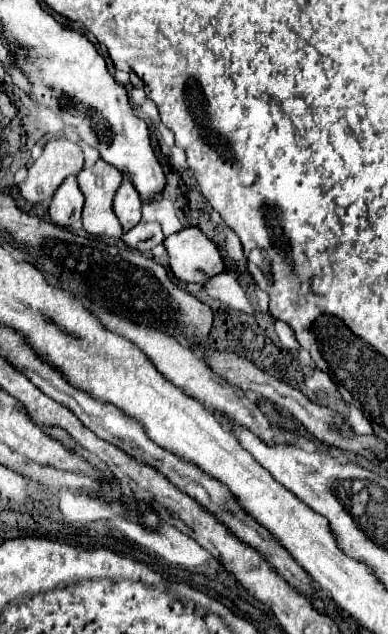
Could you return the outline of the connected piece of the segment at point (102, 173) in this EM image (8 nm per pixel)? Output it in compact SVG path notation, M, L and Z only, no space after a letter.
M98 159L78 175L78 185L86 197L82 225L90 235L122 237L122 225L112 211L112 199L120 183L122 175L104 159Z

